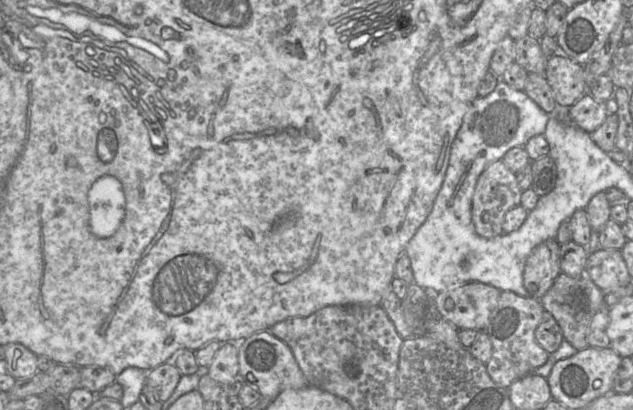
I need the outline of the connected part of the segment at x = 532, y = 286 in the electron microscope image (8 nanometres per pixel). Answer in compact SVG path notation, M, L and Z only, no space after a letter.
M556 239L546 240L531 251L525 262L524 287L530 297L540 300L560 273L560 244Z

